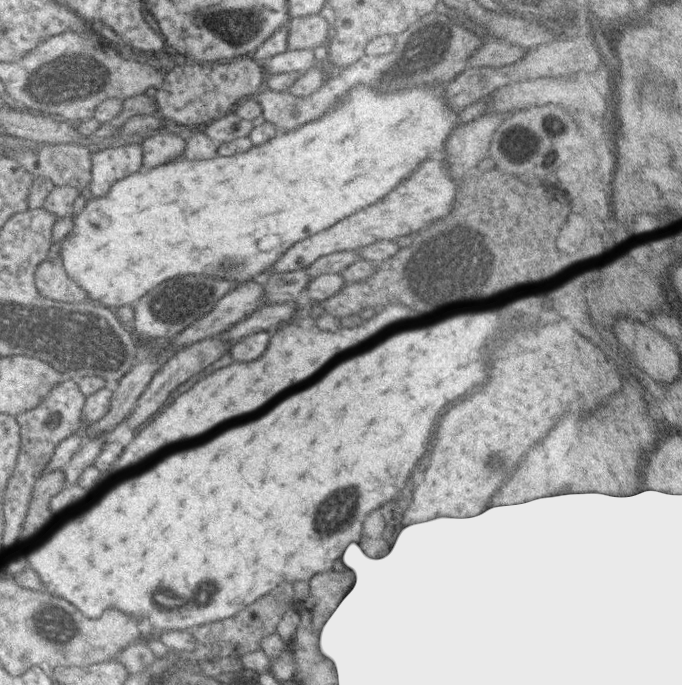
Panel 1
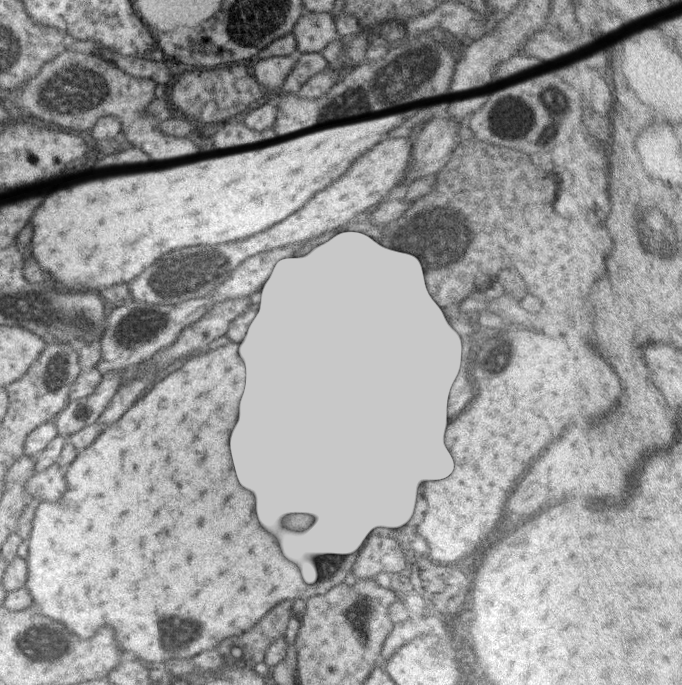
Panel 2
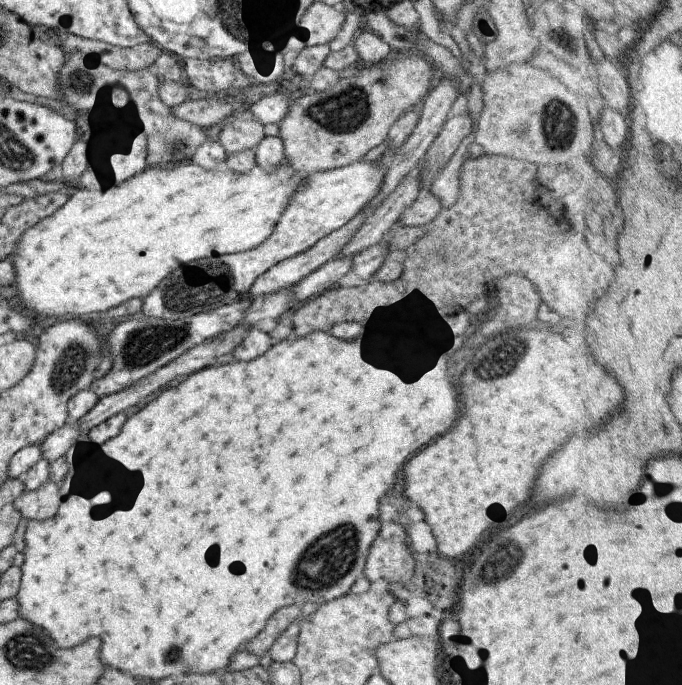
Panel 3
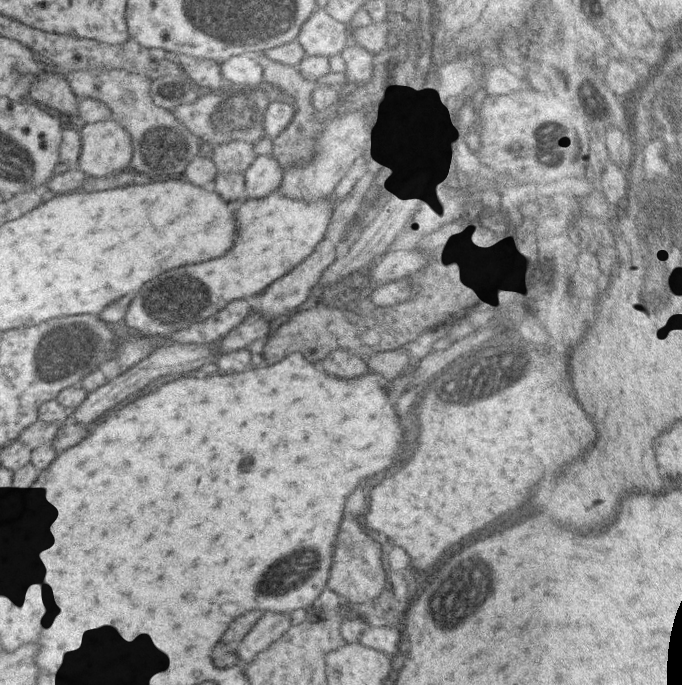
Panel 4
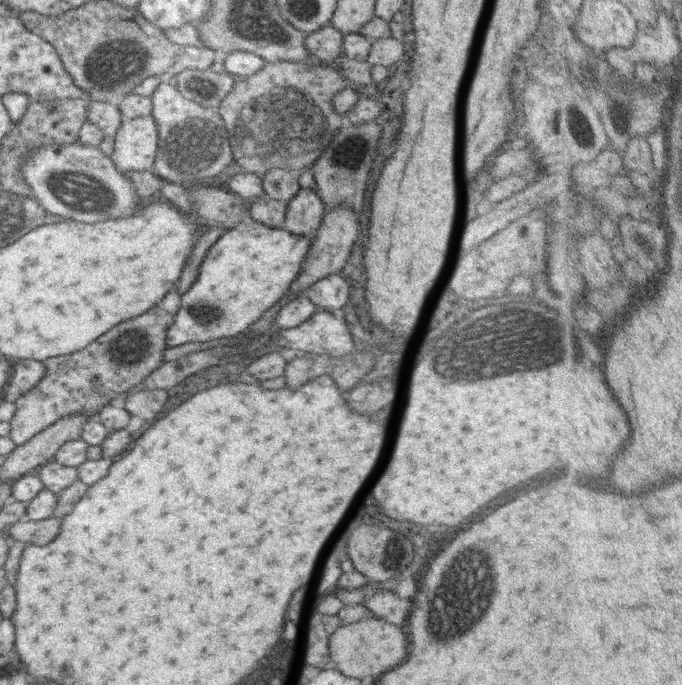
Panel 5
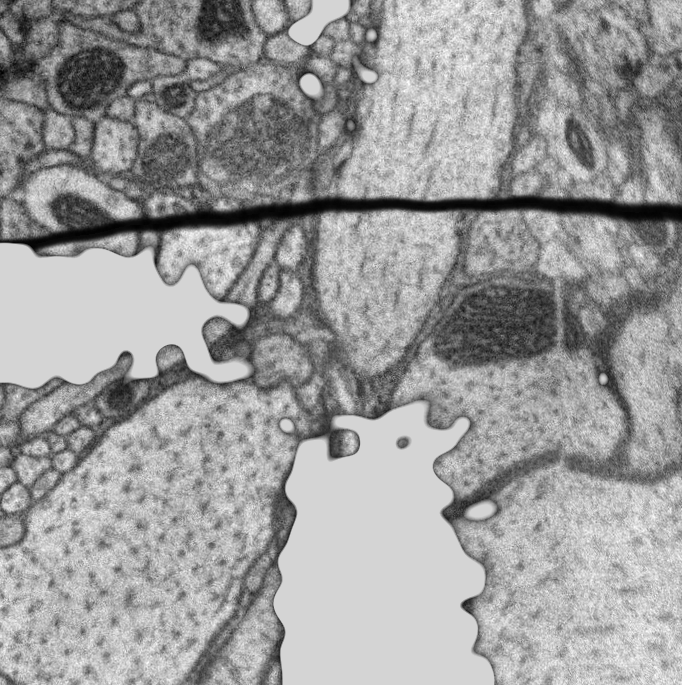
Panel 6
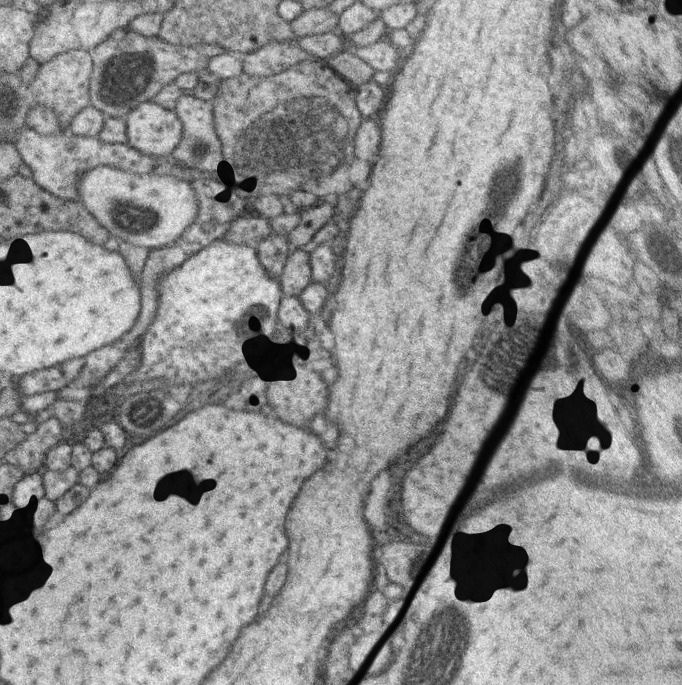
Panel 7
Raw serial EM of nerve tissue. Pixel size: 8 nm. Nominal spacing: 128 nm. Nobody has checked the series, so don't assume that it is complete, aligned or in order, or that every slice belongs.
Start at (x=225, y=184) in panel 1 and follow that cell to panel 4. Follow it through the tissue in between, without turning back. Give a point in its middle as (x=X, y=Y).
(x=77, y=252)

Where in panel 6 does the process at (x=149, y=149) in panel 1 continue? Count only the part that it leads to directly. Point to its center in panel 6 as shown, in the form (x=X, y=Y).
(x=166, y=156)

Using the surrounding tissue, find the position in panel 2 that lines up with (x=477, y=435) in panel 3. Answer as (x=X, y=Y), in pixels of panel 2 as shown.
(x=476, y=431)

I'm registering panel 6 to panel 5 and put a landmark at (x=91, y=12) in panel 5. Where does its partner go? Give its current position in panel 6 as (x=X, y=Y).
(x=56, y=17)

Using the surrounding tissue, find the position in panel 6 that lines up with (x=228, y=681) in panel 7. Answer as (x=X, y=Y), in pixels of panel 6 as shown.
(x=198, y=662)

